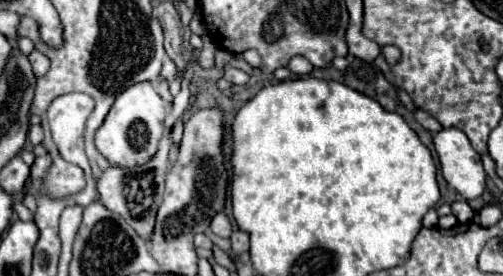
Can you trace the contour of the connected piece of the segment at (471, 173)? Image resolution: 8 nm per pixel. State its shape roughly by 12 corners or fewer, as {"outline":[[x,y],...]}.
{"outline":[[459,129],[433,137],[441,173],[467,201],[485,191],[481,155]]}

